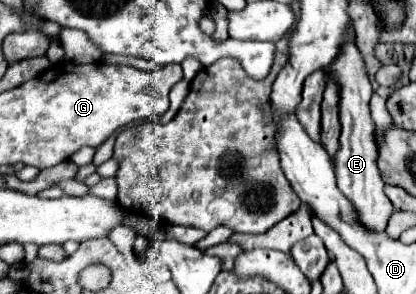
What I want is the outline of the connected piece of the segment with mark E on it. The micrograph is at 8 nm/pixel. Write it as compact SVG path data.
M345 43L343 53L331 63L333 67L333 79L341 83L341 101L339 101L339 119L341 119L341 137L339 137L339 149L333 157L335 163L335 175L337 185L343 191L347 199L357 207L361 221L365 221L365 227L373 227L373 231L385 231L387 221L393 213L393 205L383 193L383 179L377 167L377 141L375 141L375 123L369 113L369 99L371 99L371 83L367 79L365 63L361 59L361 53L355 43Z

